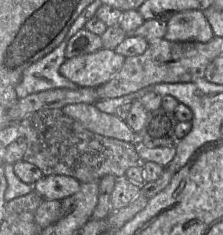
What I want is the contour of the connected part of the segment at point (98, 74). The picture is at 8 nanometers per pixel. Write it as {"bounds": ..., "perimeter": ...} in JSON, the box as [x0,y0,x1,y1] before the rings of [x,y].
{"bounds":[60,48,125,88],"perimeter":[[[102,48],[90,54],[68,58],[60,74],[79,87],[97,88],[108,82],[123,66],[125,57]]]}

